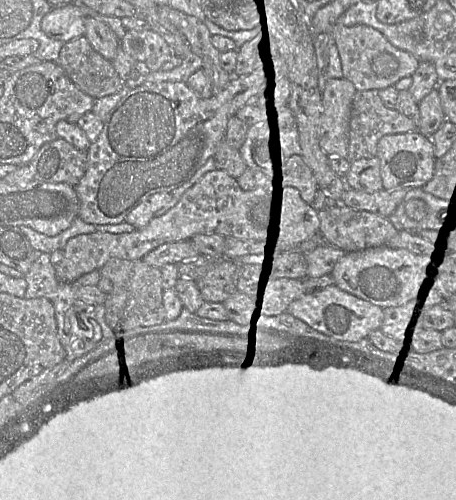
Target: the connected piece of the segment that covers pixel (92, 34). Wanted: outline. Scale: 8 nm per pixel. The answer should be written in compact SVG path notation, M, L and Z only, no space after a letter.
M91 16L84 17L85 37L99 54L113 61L119 49L120 40L112 29L104 22Z

